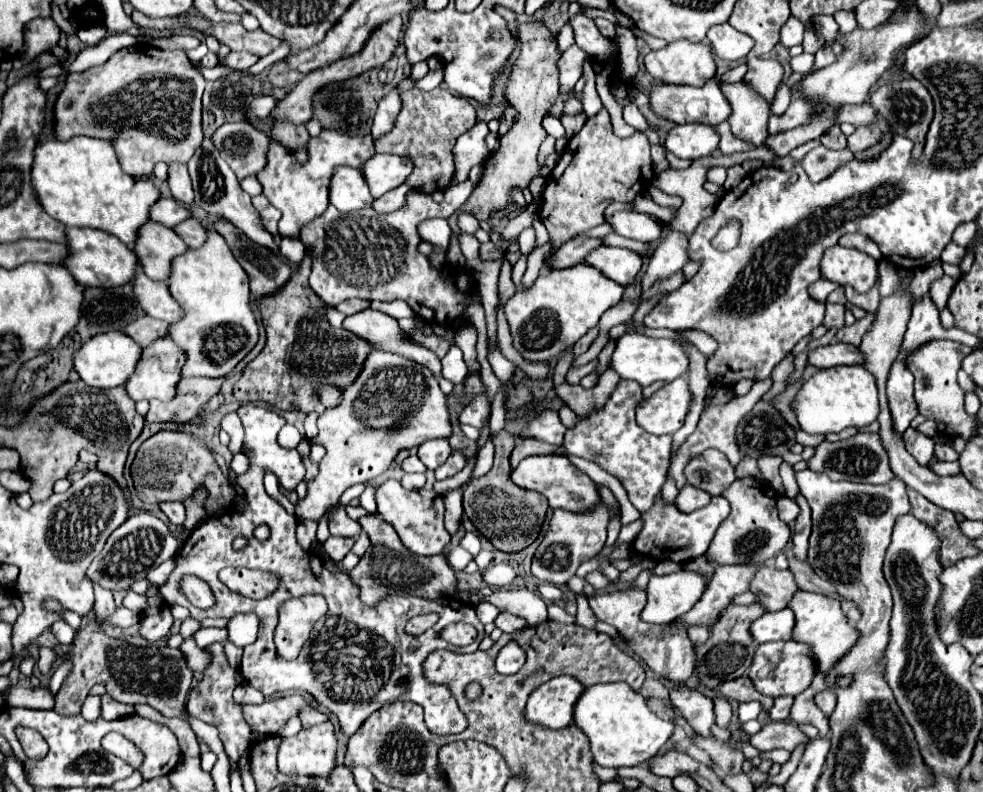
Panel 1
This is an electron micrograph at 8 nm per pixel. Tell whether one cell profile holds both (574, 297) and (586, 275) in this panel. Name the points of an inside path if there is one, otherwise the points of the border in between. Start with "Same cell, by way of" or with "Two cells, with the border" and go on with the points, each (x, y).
Same cell, by way of (577, 286)

